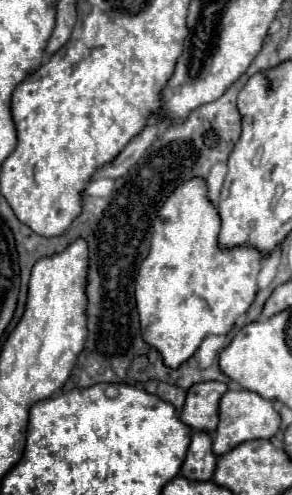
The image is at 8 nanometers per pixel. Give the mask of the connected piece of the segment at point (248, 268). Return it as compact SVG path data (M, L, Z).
M191 179L189 183L177 187L177 191L173 191L173 195L159 209L153 223L155 233L151 239L151 251L139 269L135 281L135 299L145 343L155 347L161 353L163 363L171 369L177 369L191 359L207 335L225 335L233 327L235 319L243 315L255 299L263 255L251 247L221 251L217 247L219 225L219 213L207 199L207 185L203 179Z

